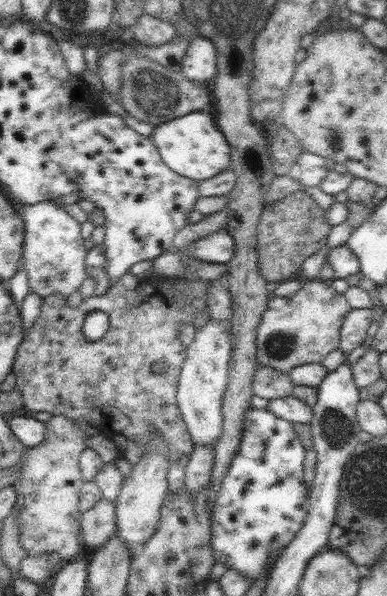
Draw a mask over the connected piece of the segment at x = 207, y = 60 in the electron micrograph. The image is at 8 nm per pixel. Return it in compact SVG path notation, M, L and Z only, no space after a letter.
M202 35L194 37L185 50L181 73L196 83L214 78L217 73L217 56L214 43Z

